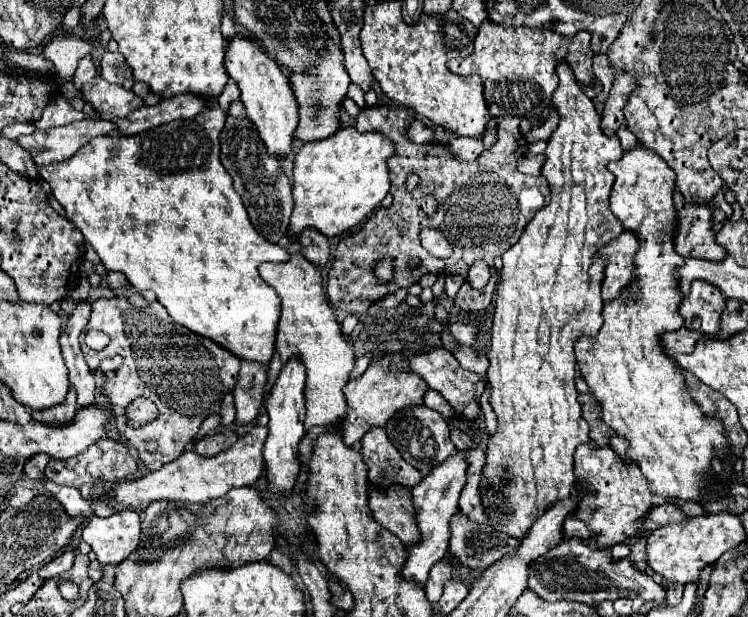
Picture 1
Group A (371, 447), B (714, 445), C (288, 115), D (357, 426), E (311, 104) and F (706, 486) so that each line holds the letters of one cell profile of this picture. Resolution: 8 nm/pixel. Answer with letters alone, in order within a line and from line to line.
A
B F
C
D
E

